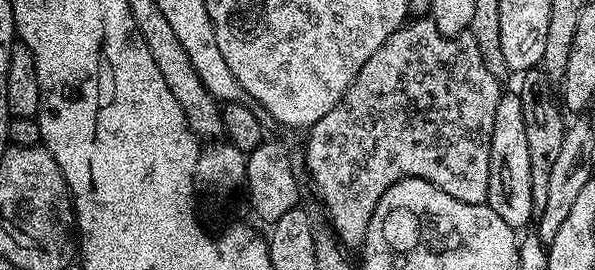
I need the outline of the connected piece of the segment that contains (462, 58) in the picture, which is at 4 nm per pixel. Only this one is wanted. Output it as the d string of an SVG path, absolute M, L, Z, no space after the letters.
M414 19L403 25L401 29L397 29L382 44L380 51L376 51L376 55L372 55L372 59L368 59L364 67L360 67L356 79L352 79L348 91L344 91L340 103L336 103L336 107L332 107L332 111L328 111L324 119L311 125L308 130L310 138L306 141L306 169L310 172L310 181L314 184L314 189L318 192L318 197L322 200L327 215L330 216L329 228L339 242L347 250L357 250L366 237L366 228L372 219L372 211L376 211L376 203L380 203L384 191L388 191L392 183L403 181L406 177L424 179L440 187L440 191L448 191L452 199L460 199L464 203L473 205L486 204L490 152L492 151L492 125L496 123L496 107L500 103L503 92L504 89L500 82L488 72L488 67L484 67L484 59L480 59L480 47L476 47L476 39L472 39L470 32L461 33L458 37L444 37L436 27L436 23L429 19Z

